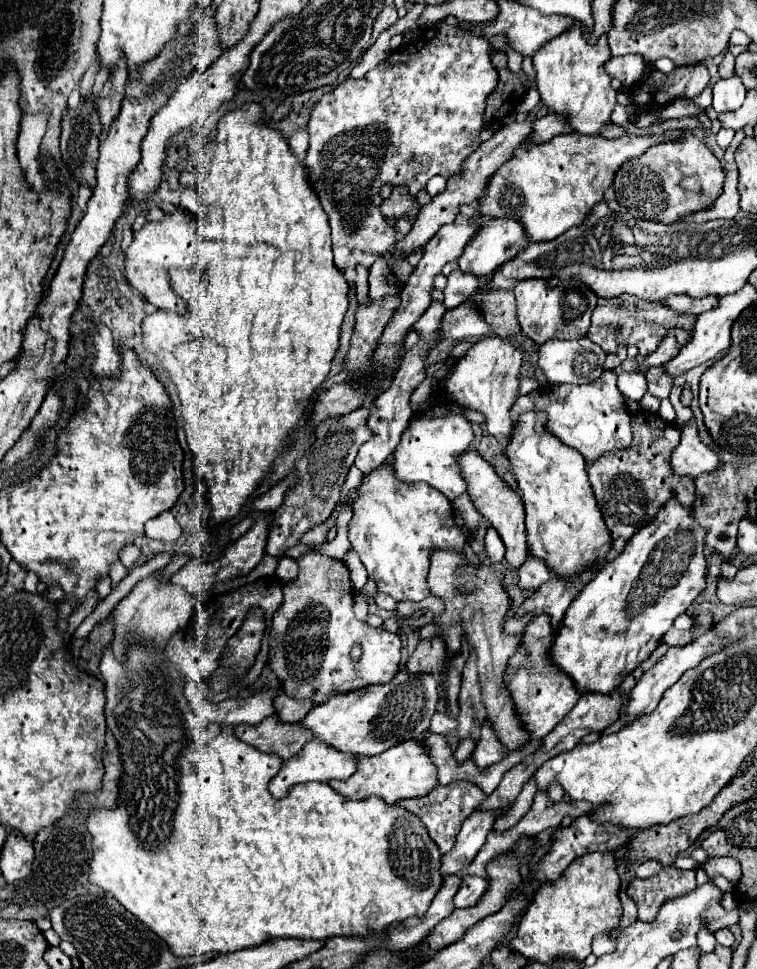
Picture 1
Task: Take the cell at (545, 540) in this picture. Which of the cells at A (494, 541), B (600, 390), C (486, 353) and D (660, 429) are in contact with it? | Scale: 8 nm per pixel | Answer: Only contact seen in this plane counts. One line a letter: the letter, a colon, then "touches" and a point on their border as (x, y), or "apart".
A: apart
B: touches (553, 434)
C: touches (511, 438)
D: touches (599, 507)

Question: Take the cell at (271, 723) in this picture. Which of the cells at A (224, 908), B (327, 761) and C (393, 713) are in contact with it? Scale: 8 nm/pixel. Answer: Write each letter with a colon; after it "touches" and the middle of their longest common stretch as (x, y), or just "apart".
A: touches (276, 755)
B: touches (298, 751)
C: touches (306, 730)

